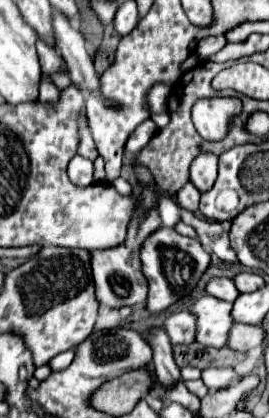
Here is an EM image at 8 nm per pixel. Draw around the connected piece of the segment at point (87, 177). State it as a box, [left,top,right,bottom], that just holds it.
[67,155,93,185]

